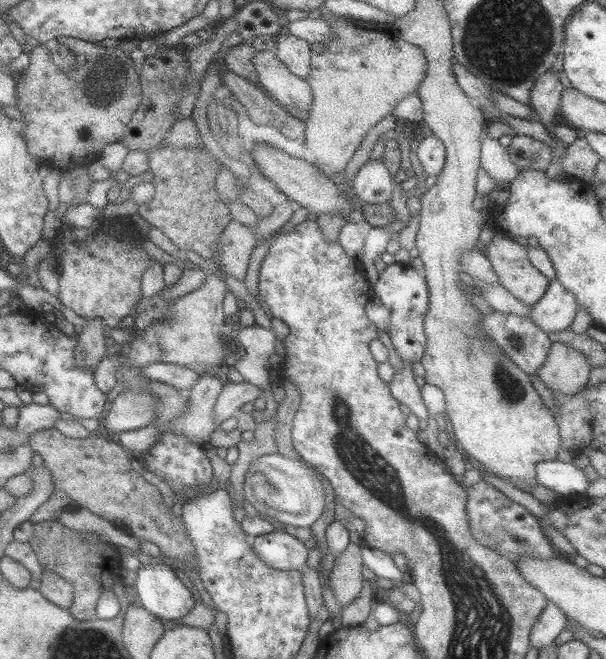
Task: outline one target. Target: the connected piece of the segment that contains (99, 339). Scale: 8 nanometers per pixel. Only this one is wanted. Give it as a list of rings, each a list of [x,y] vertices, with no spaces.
[[[93,318],[88,320],[89,325],[83,327],[82,333],[77,335],[75,344],[75,363],[80,368],[87,366],[97,366],[97,364],[107,355],[106,340],[107,333],[103,331],[106,326],[103,318]]]

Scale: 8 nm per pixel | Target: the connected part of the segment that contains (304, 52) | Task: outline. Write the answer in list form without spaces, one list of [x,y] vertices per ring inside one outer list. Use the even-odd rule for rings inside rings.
[[[280,32],[276,35],[274,51],[290,73],[300,79],[308,79],[312,70],[311,47],[311,43],[304,39]]]

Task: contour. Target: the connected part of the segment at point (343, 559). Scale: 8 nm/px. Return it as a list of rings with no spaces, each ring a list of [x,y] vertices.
[[[351,543],[342,556],[335,558],[333,569],[329,574],[331,589],[335,592],[342,610],[347,607],[352,600],[359,596],[362,590],[363,559],[361,554],[362,546]]]

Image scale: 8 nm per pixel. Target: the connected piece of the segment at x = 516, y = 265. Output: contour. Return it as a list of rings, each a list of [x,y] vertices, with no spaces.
[[[503,233],[503,235],[495,234],[491,243],[483,251],[498,275],[498,282],[520,302],[525,305],[535,305],[544,296],[551,280],[532,264],[528,249],[529,246],[525,247]]]

